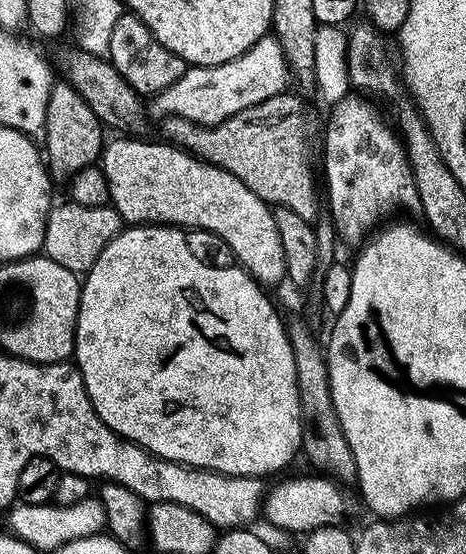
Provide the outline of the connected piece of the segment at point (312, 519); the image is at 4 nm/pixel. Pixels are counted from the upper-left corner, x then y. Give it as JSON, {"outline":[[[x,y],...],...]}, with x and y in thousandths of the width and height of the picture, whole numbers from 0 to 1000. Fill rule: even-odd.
{"outline":[[[693,854],[633,857],[601,872],[579,874],[562,903],[560,930],[571,942],[627,962],[657,962],[691,951],[725,951],[736,935],[760,919],[762,908],[742,894],[725,870]],[[736,884],[736,886],[734,886]]]}

